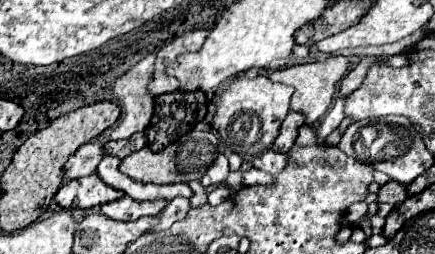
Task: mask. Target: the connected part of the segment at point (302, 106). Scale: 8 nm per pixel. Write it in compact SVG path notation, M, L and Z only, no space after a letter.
M329 57L325 61L313 61L313 63L305 63L305 65L293 65L287 69L279 69L279 71L271 73L269 79L295 87L295 93L291 97L291 111L301 113L305 117L305 123L313 125L327 111L329 103L333 101L335 85L345 77L347 67L349 67L347 57Z

